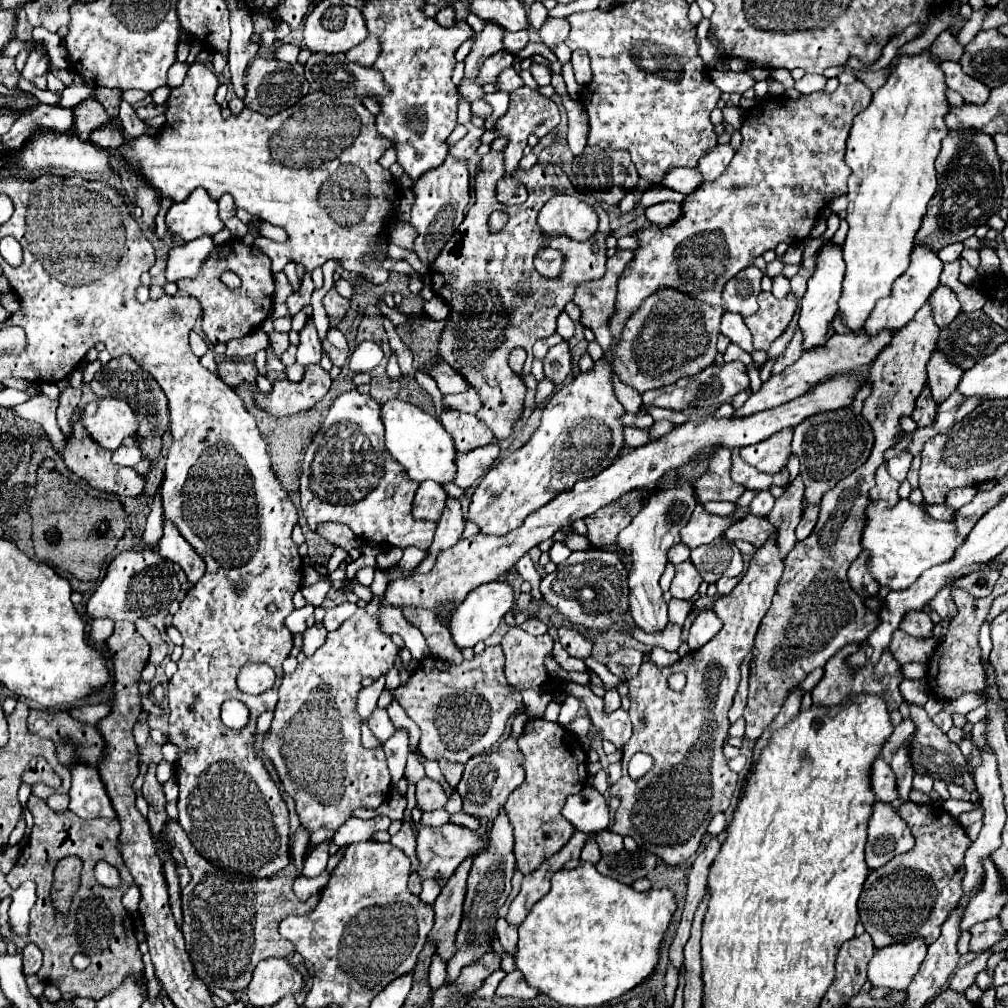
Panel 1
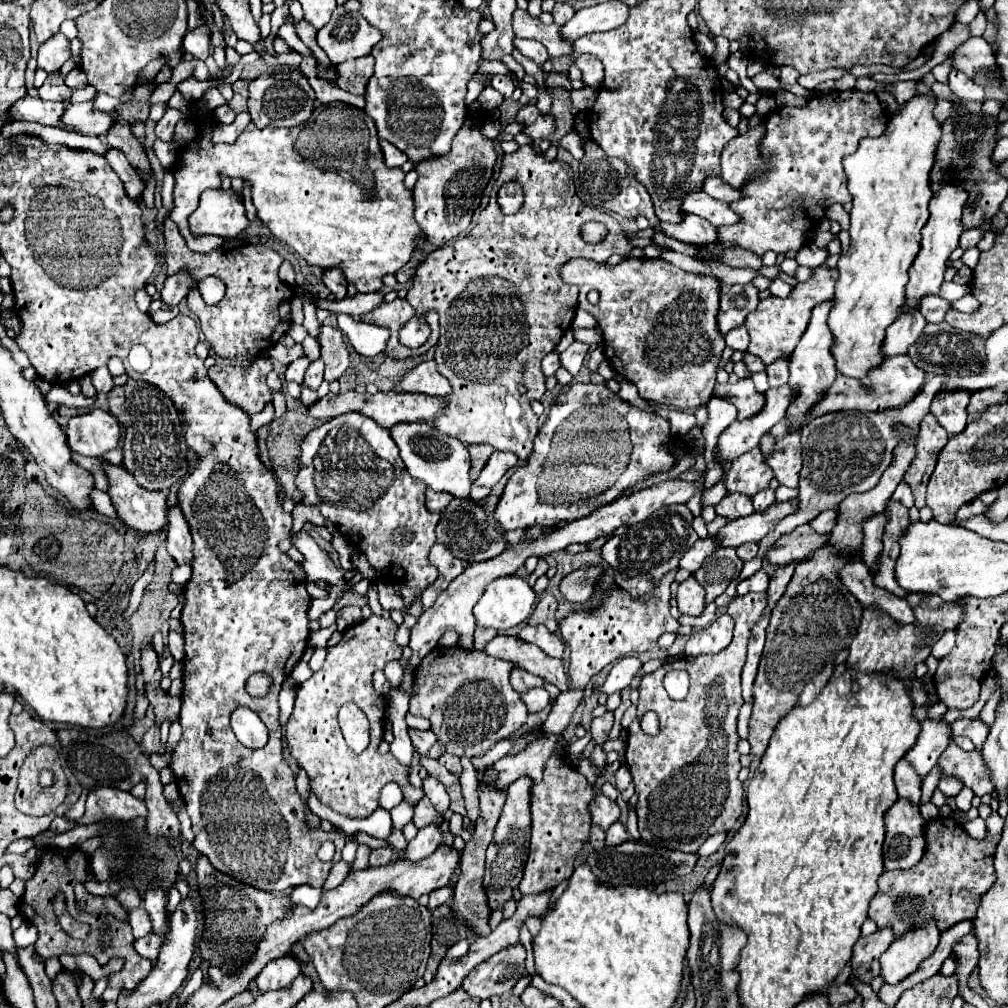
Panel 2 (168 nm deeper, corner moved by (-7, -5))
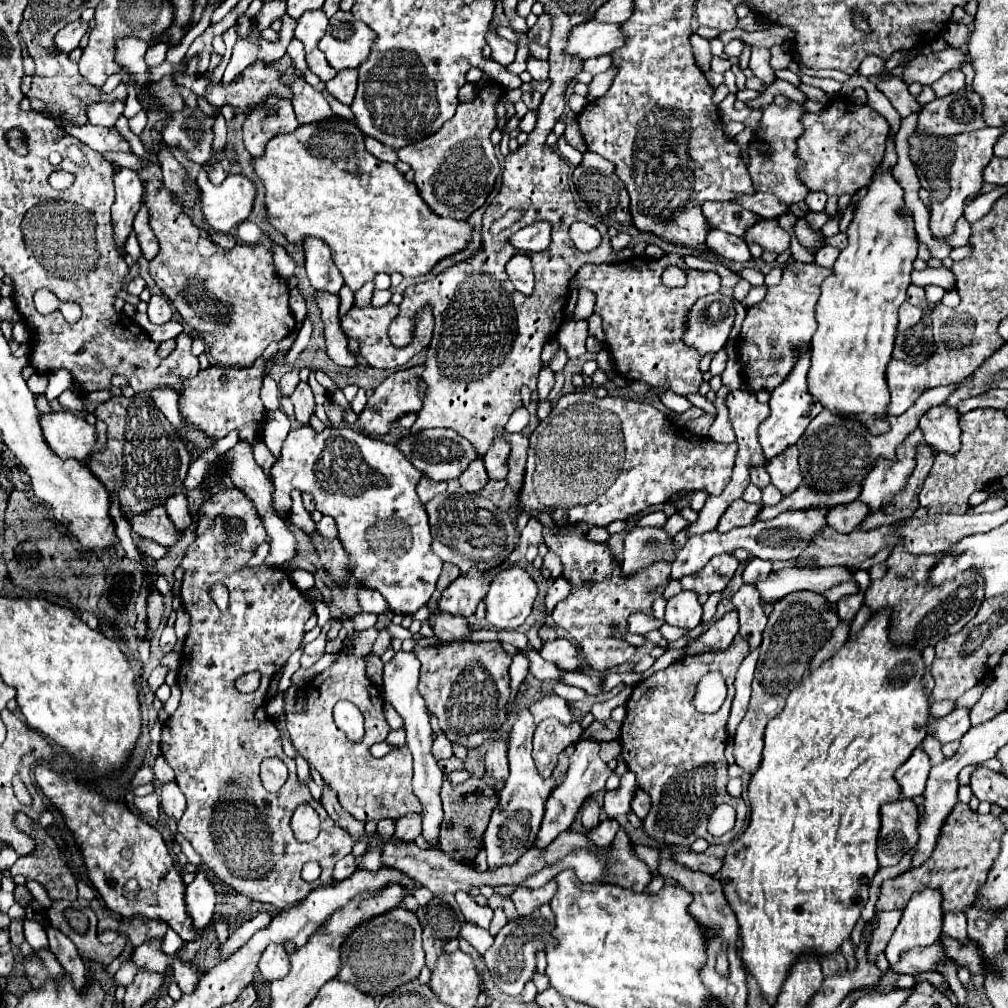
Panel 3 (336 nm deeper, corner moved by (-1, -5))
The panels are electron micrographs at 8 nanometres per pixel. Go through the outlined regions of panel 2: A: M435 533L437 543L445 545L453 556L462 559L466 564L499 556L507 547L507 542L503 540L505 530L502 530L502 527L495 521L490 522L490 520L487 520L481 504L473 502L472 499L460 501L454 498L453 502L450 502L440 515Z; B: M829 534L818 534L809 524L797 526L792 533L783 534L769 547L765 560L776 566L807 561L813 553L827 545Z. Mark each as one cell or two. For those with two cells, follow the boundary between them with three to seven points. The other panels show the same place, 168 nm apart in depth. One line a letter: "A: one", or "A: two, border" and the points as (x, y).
A: one
B: one

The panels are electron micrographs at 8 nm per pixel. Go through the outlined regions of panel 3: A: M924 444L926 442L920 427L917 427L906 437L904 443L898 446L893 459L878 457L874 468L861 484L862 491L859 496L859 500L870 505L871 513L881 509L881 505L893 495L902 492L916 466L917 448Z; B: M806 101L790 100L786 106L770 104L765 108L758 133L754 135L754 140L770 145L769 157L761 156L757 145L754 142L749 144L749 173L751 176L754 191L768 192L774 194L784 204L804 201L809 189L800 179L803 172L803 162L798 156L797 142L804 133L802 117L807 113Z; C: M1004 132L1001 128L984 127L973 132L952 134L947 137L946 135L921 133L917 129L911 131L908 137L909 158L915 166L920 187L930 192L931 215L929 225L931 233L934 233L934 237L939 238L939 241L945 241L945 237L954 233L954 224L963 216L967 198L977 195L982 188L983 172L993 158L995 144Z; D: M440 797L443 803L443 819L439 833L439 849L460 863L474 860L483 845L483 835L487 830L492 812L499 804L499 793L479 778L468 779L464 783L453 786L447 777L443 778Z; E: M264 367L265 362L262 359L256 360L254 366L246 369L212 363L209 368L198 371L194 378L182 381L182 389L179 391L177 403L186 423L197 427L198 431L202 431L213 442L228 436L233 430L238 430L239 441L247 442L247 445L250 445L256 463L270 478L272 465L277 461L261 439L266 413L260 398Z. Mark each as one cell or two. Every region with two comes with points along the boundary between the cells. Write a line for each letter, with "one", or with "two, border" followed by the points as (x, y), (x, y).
A: one
B: one
C: one
D: one
E: one

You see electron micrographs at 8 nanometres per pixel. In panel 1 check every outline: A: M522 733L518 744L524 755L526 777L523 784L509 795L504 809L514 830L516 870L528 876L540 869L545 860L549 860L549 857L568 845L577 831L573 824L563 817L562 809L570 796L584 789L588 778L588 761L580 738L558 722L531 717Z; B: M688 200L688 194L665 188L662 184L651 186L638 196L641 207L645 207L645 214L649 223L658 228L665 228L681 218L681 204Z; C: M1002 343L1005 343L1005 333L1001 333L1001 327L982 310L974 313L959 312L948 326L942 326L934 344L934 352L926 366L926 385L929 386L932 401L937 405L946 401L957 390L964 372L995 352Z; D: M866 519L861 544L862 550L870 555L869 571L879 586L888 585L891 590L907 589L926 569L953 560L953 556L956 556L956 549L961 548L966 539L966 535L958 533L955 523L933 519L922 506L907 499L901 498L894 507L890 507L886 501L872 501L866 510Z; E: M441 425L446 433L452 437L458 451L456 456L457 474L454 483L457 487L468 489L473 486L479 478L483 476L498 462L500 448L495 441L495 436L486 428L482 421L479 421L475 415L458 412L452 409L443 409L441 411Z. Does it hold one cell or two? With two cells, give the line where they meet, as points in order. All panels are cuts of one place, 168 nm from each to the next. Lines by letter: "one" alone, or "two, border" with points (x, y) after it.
A: one
B: two, border (680, 204), (664, 201), (657, 202), (646, 208)
C: two, border (934, 352), (939, 351), (951, 363), (956, 364), (964, 371)
D: one
E: two, border (494, 441), (477, 448), (472, 448), (466, 452), (458, 452)

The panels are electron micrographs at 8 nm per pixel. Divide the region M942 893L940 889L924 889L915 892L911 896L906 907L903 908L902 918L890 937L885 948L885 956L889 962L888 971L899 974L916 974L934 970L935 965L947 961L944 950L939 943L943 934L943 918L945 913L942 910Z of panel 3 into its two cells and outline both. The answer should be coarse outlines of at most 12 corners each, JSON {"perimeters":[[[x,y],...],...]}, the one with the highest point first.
{"perimeters":[[[942,893],[911,896],[885,948],[890,965],[943,934]],[[939,941],[901,954],[888,971],[916,974],[947,961]]]}

